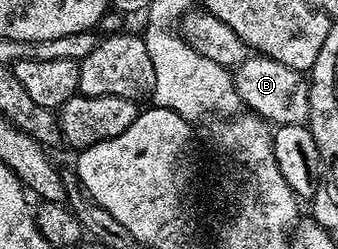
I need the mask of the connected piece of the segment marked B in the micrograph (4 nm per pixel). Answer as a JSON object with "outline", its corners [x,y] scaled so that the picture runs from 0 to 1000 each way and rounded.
{"outline":[[[737,221],[716,257],[695,265],[686,329],[710,386],[713,426],[734,422],[754,466],[822,502],[896,502],[911,482],[917,398],[914,313],[891,281],[861,277],[778,221]]]}

